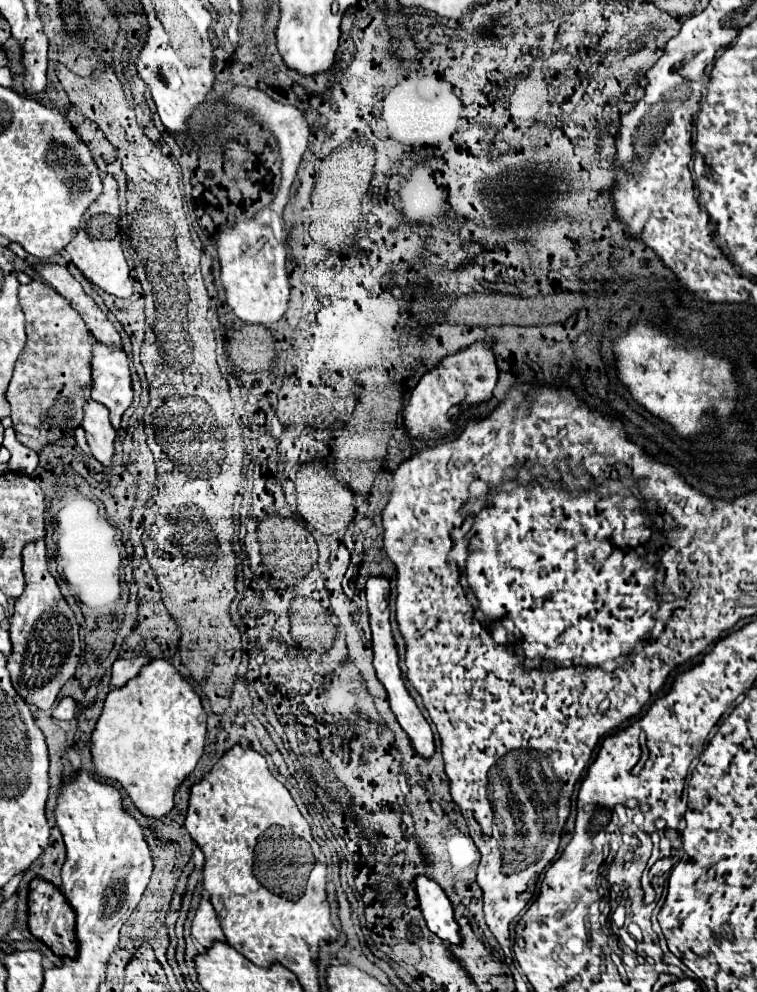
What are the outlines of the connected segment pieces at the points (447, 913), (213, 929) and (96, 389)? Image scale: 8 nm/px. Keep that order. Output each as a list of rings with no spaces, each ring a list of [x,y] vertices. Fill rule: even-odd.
[[[416,875],[414,885],[418,893],[420,911],[428,923],[428,929],[448,943],[460,943],[458,923],[454,921],[452,905],[442,887],[426,875]]]
[[[200,897],[196,915],[192,919],[192,935],[198,939],[200,947],[204,947],[204,949],[210,947],[212,941],[216,941],[216,939],[226,941],[224,933],[220,929],[220,923],[218,923],[218,917],[214,913],[214,907],[206,897]]]
[[[92,343],[92,399],[106,405],[114,429],[120,429],[120,417],[132,403],[130,369],[124,349]]]

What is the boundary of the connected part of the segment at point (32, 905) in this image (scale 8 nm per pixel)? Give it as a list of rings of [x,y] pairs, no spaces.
[[[34,877],[28,887],[28,929],[30,933],[46,943],[54,955],[72,957],[76,953],[76,935],[74,935],[74,913],[66,897],[52,883]]]

